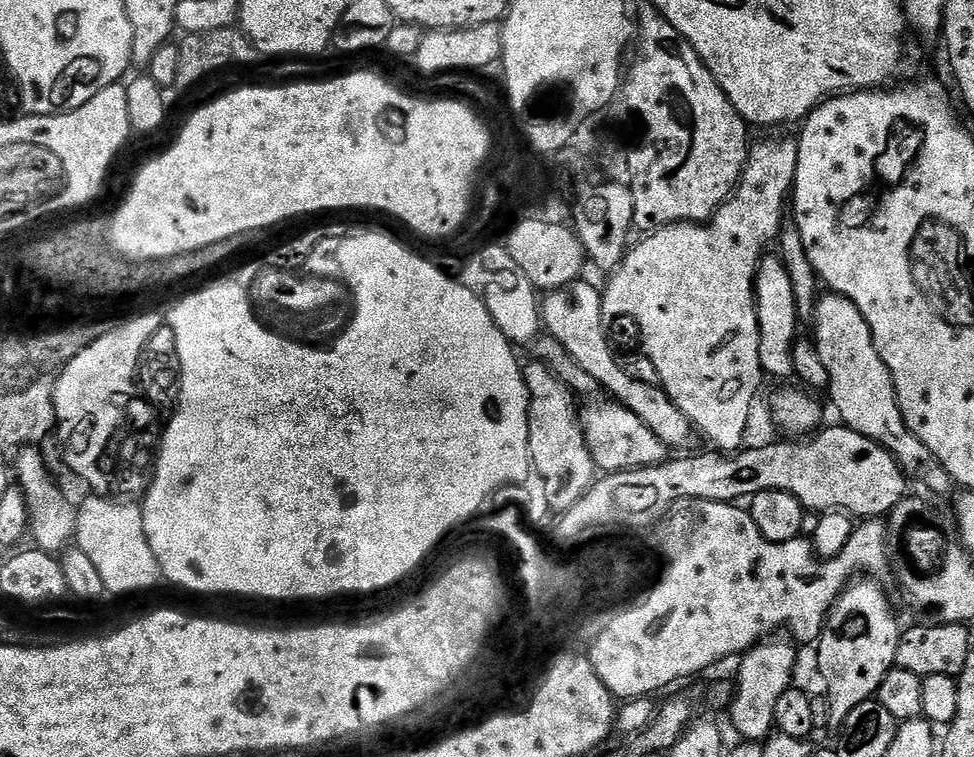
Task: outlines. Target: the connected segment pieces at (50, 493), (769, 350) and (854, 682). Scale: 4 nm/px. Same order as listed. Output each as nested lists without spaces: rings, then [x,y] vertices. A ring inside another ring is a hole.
[[[36,446],[21,447],[14,456],[14,480],[24,492],[28,507],[28,527],[35,547],[41,552],[60,554],[73,543],[76,534],[76,508],[64,497],[64,492],[52,481],[44,460],[40,457],[40,448]]]
[[[765,255],[756,268],[756,317],[760,335],[758,358],[763,375],[773,376],[776,380],[791,377],[794,373],[792,348],[798,339],[798,317],[794,302],[794,282],[790,282],[790,274],[786,274],[786,266],[779,255]]]
[[[856,578],[849,583],[829,610],[820,639],[814,644],[816,664],[828,687],[828,718],[836,726],[844,723],[846,714],[850,714],[854,706],[862,706],[862,702],[875,697],[882,678],[896,663],[902,624],[896,621],[895,614],[888,609],[883,590],[872,580],[875,579]]]

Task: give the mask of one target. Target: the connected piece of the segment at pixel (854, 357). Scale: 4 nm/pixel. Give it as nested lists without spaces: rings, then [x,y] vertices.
[[[829,291],[817,299],[810,327],[818,358],[822,358],[826,374],[830,374],[827,395],[832,396],[832,404],[840,415],[839,423],[870,438],[870,442],[878,442],[878,446],[885,448],[898,462],[909,481],[917,480],[936,496],[946,495],[954,488],[952,475],[944,469],[942,462],[938,462],[930,446],[925,446],[906,426],[898,406],[894,378],[874,346],[870,326],[866,318],[862,318],[858,306],[845,296]]]

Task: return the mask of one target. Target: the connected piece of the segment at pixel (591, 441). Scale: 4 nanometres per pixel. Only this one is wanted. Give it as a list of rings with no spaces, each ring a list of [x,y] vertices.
[[[617,402],[600,403],[589,403],[585,407],[588,409],[580,412],[580,425],[584,428],[584,437],[592,460],[601,473],[625,472],[631,468],[649,468],[655,464],[663,464],[669,459],[669,447],[658,440],[658,436],[647,428],[642,419]]]

